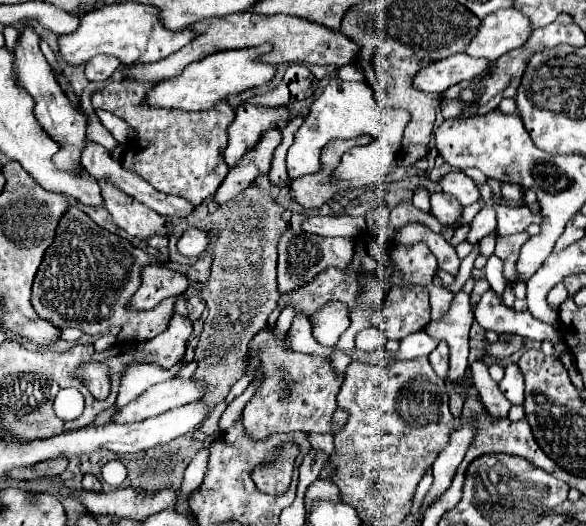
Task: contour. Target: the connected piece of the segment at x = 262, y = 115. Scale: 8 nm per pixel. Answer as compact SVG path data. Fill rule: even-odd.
M244 103L238 107L236 117L228 129L228 147L224 151L224 159L230 167L234 167L250 147L258 145L262 139L262 131L270 131L270 127L280 127L292 119L288 107L264 107L254 103Z

